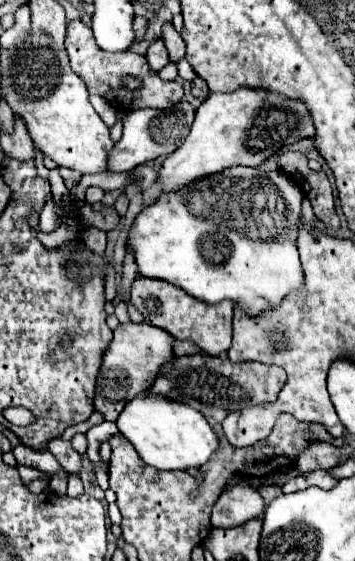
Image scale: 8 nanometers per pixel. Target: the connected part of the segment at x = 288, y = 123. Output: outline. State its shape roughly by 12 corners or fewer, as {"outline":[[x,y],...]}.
{"outline":[[214,92],[160,164],[172,194],[312,136],[298,100]]}

